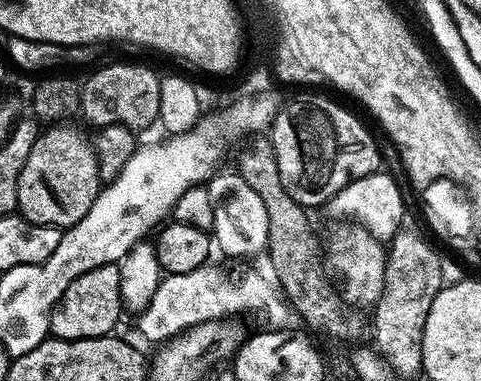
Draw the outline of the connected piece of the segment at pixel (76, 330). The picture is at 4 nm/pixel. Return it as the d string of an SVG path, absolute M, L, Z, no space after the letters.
M107 263L90 273L82 273L52 308L51 334L58 339L93 339L113 334L116 322L122 316L120 302L120 268L117 264Z

